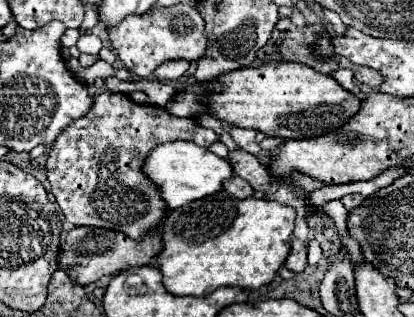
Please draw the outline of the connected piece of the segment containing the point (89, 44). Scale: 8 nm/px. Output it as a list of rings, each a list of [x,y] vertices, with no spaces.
[[[86,33],[86,35],[82,35],[82,37],[78,39],[78,49],[80,49],[82,53],[98,55],[98,51],[102,49],[102,43],[100,43],[100,39],[98,39],[96,35],[92,35],[92,33]]]

